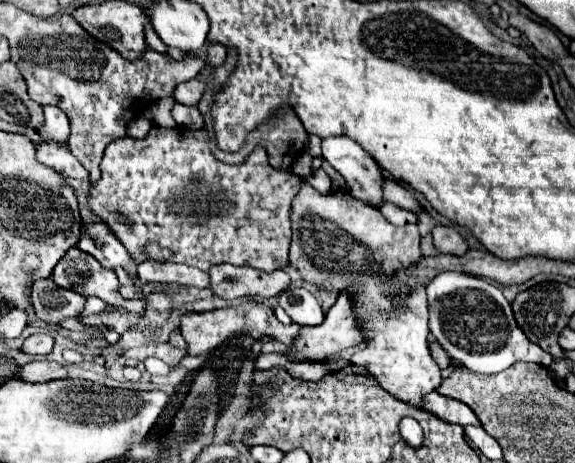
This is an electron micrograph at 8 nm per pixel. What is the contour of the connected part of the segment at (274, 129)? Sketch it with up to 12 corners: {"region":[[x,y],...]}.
{"region":[[291,110],[253,130],[237,154],[211,152],[239,164],[255,146],[273,168],[289,172],[309,134]]}

